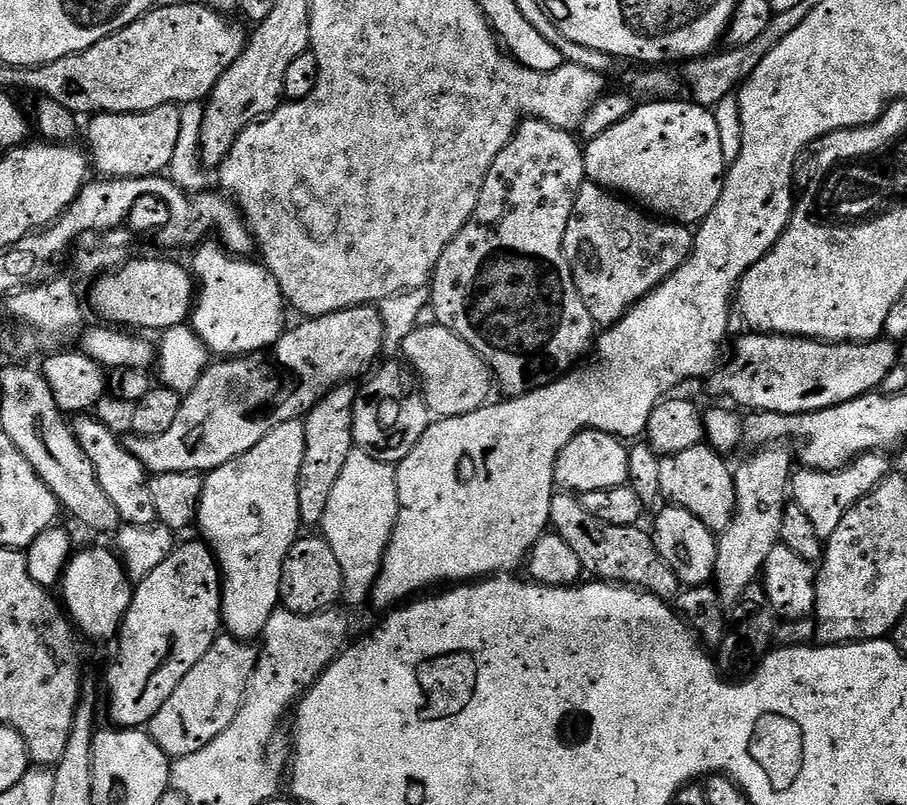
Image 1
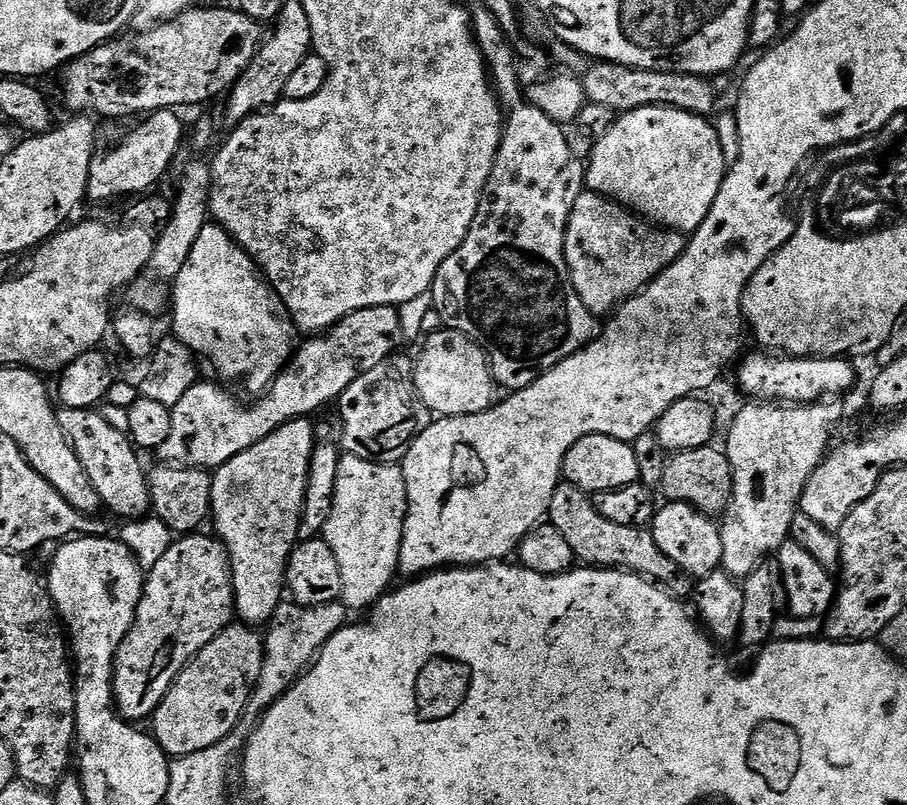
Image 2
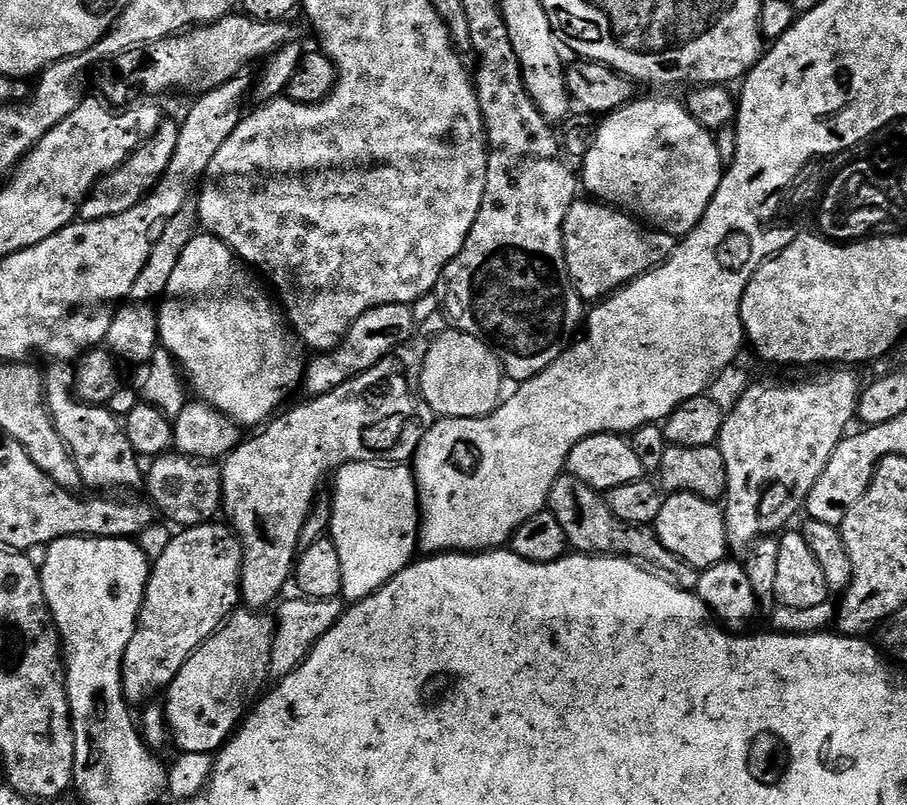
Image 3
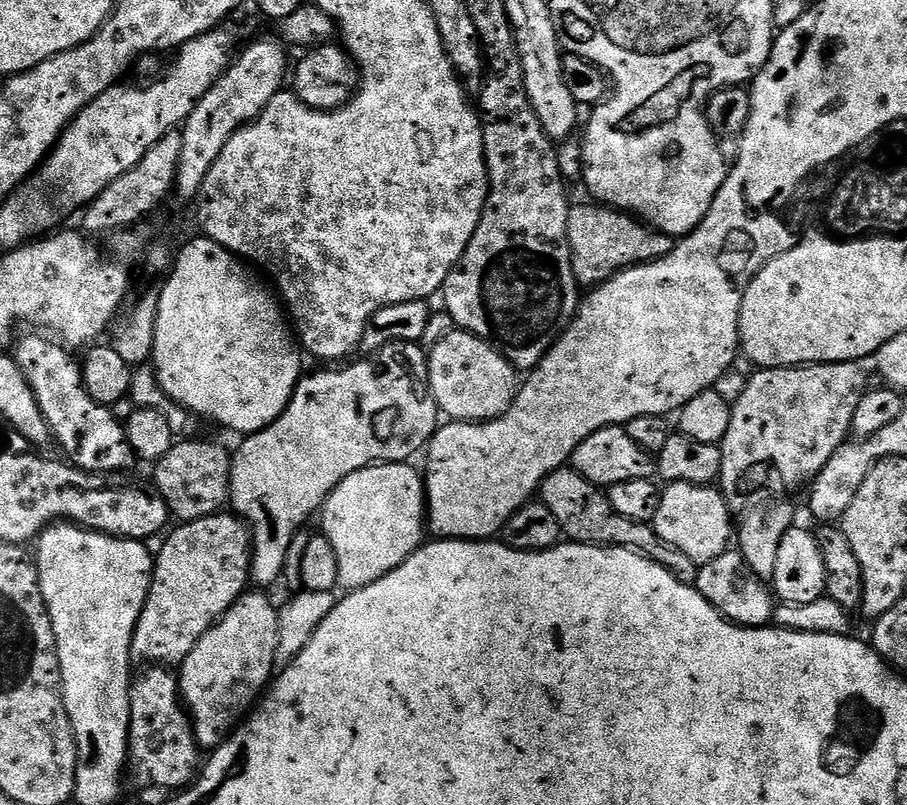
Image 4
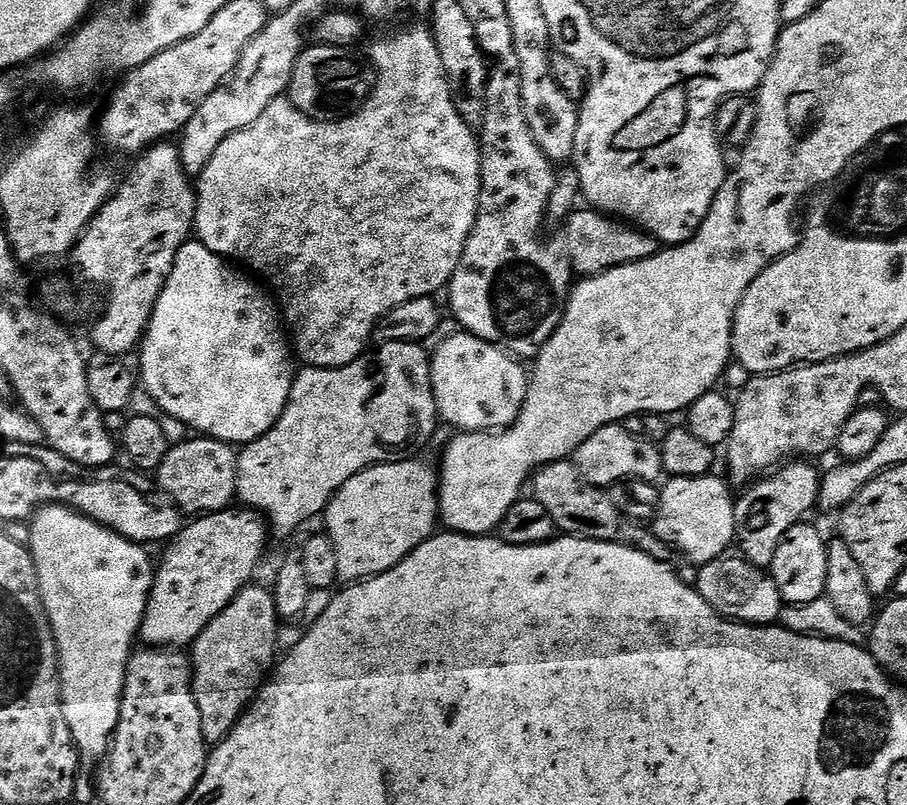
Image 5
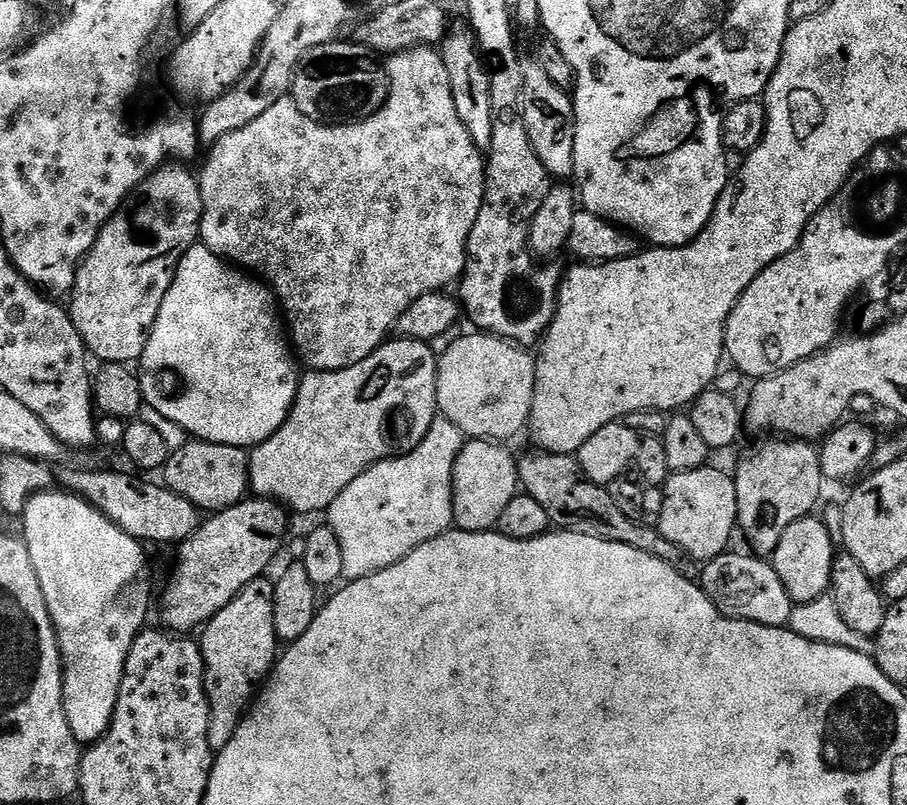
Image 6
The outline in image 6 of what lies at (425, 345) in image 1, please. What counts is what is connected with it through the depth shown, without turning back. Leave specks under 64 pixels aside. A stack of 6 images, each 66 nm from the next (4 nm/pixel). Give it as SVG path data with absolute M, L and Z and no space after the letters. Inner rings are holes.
M477 331L476 336L460 336L445 352L441 351L436 366L436 406L443 419L454 422L465 437L474 440L508 442L520 431L528 428L528 419L534 402L536 385L536 361L531 351L511 340L490 336L487 332Z

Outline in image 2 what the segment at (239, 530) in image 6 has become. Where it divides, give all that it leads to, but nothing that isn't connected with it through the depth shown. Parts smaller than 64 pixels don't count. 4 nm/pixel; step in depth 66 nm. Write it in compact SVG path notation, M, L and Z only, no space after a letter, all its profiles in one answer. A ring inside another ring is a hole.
M184 534L173 539L170 550L166 550L158 566L147 569L136 621L132 623L132 628L118 650L112 675L116 711L129 722L147 721L162 702L162 698L166 698L180 671L202 649L210 646L210 642L223 628L233 623L236 599L232 589L232 564L228 560L228 550L215 535L200 535L204 534Z

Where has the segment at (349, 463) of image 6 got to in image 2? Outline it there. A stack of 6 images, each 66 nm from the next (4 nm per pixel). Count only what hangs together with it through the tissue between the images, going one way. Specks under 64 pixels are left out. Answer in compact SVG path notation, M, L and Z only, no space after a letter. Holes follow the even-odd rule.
M401 354L386 357L370 374L362 374L351 384L338 401L340 424L344 427L342 448L348 456L373 460L376 464L399 465L410 450L412 441L426 430L430 413L420 400L416 389L416 370L413 361ZM308 418L286 422L262 438L262 442L250 446L250 450L242 450L242 454L230 458L230 462L215 469L212 478L210 520L213 525L216 523L215 535L227 548L228 560L232 564L235 615L249 626L267 625L286 596L288 559L300 540L300 519L304 509L310 458L318 439L317 429L312 429L312 422Z

